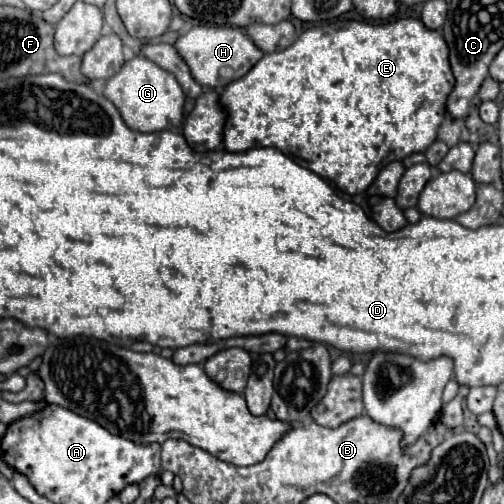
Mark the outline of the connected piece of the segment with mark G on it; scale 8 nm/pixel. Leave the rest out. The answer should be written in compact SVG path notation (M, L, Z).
M134 56L118 74L114 74L104 88L104 96L118 108L128 128L136 132L160 132L178 128L184 114L184 92L172 72L160 68L146 56Z

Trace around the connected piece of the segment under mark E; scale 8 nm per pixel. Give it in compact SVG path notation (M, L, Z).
M404 18L404 20L394 20L386 24L369 23L357 20L339 19L337 22L327 22L302 32L302 36L288 48L272 54L264 54L264 58L240 80L234 80L224 88L220 94L220 106L226 112L226 122L224 122L224 148L228 152L244 152L248 148L256 146L272 146L284 152L290 158L304 160L306 166L316 172L322 178L332 180L342 192L348 194L362 194L368 190L368 186L374 182L378 172L384 168L384 162L396 162L404 160L406 156L414 152L424 152L434 140L436 140L436 128L442 124L446 110L446 96L450 94L454 86L454 76L448 64L448 46L438 30L428 30L420 20Z

